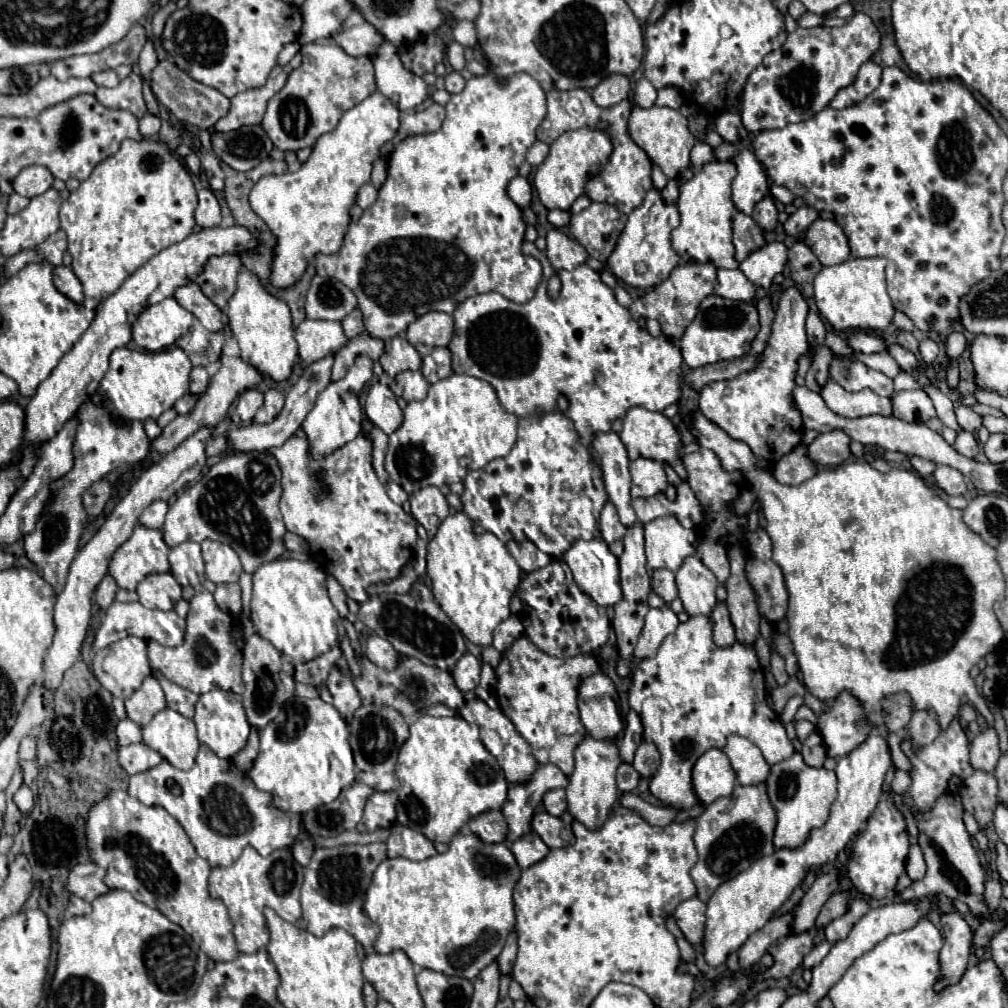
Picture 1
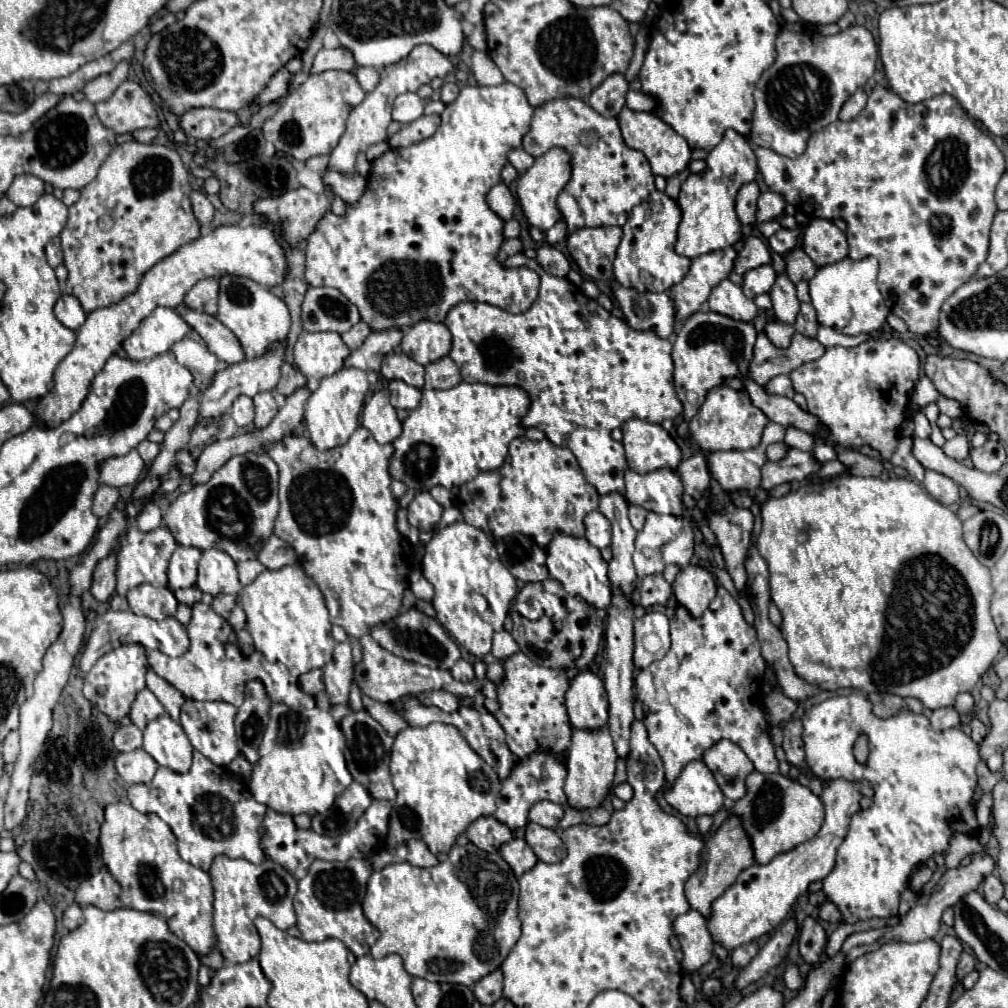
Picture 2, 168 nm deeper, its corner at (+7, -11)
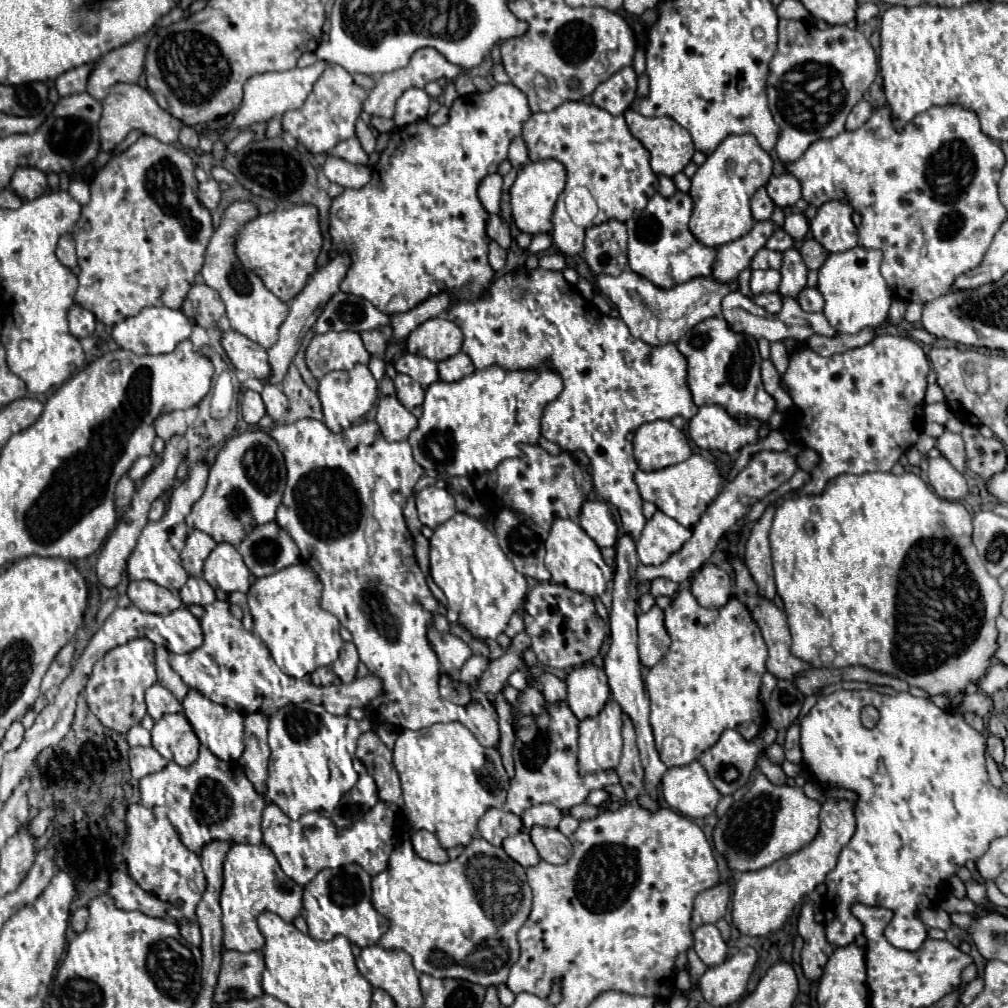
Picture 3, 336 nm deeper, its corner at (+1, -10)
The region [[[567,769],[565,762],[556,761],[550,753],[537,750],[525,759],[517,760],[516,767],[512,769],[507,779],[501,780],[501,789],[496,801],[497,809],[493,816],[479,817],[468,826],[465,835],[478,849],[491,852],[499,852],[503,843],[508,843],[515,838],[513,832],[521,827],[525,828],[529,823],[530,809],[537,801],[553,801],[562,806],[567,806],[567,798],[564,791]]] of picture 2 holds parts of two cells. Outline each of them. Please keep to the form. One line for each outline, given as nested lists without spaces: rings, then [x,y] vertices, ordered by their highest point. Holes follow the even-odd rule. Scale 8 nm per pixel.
[[[537,750],[525,759],[517,760],[516,767],[512,769],[507,779],[501,780],[501,789],[496,801],[497,809],[493,817],[507,825],[512,832],[521,827],[525,828],[529,823],[530,809],[537,801],[553,801],[562,806],[567,806],[567,798],[564,791],[567,769],[565,762],[556,761],[550,753]]]
[[[493,816],[479,817],[468,826],[465,835],[478,849],[491,852],[499,852],[503,843],[508,843],[515,838],[507,825],[500,823]]]

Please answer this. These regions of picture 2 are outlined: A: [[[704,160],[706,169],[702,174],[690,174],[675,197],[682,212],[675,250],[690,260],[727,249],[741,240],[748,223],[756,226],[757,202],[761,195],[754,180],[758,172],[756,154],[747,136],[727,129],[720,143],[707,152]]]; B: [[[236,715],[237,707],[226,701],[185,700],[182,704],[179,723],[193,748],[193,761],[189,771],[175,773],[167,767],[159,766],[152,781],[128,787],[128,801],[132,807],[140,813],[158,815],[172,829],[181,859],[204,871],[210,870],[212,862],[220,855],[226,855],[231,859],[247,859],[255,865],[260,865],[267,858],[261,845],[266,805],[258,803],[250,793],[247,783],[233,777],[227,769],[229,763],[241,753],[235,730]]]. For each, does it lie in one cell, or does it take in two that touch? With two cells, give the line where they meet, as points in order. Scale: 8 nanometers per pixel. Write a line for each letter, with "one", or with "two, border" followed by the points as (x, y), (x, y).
A: two, border (753, 180), (746, 182), (737, 191), (734, 198), (735, 213), (739, 223), (744, 228)
B: two, border (193, 750), (201, 752), (215, 764), (226, 767)

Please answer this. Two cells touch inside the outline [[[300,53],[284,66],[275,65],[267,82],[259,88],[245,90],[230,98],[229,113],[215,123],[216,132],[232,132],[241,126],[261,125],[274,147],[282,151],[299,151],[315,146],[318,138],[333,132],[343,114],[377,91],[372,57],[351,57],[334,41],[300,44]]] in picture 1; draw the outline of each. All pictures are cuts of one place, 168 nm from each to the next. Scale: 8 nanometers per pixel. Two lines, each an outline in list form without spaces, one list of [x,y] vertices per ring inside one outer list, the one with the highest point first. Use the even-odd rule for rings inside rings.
[[[330,40],[300,44],[300,46],[301,66],[289,73],[283,89],[268,102],[261,123],[261,127],[266,131],[267,137],[271,138],[274,147],[282,151],[299,151],[302,148],[315,146],[320,136],[333,132],[337,128],[339,120],[347,110],[357,106],[367,96],[377,91],[372,57],[351,57]]]
[[[297,53],[284,66],[275,65],[264,86],[245,90],[230,98],[229,113],[215,123],[215,131],[227,133],[238,130],[241,126],[261,125],[268,102],[283,89],[289,73],[299,68],[301,64],[302,57]]]

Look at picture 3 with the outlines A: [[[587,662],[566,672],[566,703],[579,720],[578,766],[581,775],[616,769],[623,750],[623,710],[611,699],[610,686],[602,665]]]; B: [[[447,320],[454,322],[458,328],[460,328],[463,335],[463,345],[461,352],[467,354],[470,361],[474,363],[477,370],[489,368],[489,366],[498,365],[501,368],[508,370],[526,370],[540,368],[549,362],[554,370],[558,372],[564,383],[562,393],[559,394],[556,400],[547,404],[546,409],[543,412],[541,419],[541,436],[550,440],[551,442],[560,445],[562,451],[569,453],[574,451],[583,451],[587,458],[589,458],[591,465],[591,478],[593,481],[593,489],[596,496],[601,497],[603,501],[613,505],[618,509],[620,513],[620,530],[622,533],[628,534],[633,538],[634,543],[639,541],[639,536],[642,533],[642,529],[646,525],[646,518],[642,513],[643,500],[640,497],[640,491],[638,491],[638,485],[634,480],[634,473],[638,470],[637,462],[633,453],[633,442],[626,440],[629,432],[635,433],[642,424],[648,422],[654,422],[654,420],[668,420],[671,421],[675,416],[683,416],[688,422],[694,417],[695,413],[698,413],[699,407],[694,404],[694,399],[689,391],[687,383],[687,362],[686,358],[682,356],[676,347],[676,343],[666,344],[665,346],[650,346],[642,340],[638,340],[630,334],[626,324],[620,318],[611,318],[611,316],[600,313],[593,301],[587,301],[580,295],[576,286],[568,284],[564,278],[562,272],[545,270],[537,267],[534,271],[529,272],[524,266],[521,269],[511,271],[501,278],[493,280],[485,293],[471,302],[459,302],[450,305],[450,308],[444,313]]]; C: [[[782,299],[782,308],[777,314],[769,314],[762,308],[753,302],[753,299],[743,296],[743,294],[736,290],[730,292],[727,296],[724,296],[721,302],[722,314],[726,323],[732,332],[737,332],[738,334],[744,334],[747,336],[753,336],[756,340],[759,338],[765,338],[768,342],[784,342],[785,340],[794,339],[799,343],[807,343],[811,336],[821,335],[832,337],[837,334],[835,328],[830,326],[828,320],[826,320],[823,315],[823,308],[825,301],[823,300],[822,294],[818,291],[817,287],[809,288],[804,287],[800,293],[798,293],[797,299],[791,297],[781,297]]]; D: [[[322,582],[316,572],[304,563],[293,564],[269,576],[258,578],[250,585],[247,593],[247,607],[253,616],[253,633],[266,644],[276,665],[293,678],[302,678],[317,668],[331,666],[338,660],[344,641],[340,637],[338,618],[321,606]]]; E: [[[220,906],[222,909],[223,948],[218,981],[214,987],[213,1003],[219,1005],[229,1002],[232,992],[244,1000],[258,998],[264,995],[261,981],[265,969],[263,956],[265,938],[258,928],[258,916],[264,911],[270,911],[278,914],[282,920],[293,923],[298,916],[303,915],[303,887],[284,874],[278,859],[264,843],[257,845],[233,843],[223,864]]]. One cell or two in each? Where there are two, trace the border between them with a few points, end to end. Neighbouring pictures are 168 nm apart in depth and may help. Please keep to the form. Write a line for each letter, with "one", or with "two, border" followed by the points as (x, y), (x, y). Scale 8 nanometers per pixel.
A: two, border (611, 699), (608, 699), (594, 715), (579, 721)
B: one
C: two, border (797, 299), (797, 303), (806, 311), (822, 313)
D: one
E: two, border (223, 947), (245, 952), (262, 951)

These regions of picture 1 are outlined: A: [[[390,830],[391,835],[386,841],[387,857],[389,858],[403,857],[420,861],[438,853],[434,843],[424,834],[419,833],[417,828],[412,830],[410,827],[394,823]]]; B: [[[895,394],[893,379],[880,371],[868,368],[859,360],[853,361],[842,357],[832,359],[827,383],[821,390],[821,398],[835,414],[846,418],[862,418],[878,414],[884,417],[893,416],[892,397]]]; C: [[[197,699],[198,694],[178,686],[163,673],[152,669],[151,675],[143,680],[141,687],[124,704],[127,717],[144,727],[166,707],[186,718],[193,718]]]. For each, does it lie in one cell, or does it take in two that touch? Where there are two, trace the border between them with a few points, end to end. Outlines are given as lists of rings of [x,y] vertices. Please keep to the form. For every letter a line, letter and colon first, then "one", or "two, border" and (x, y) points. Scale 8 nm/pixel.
A: one
B: two, border (829, 377), (851, 391), (870, 388), (880, 395), (889, 397)
C: two, border (151, 675), (156, 679), (164, 694), (166, 706)

